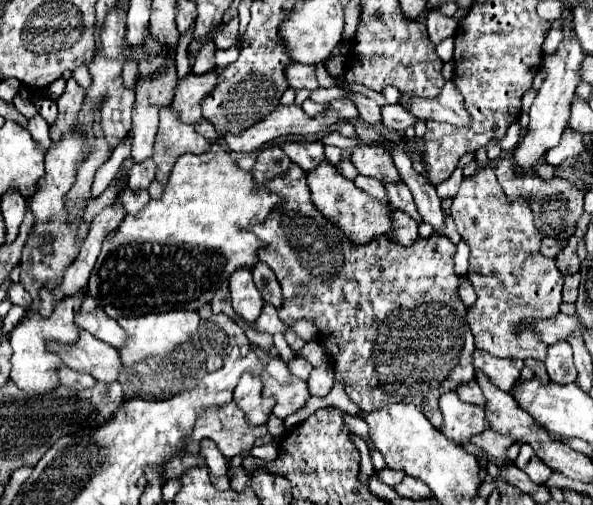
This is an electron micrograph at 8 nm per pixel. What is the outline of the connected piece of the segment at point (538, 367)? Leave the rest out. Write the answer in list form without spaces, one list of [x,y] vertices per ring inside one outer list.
[[[525,360],[525,366],[529,366],[535,372],[535,378],[539,378],[539,382],[549,382],[543,362],[539,362],[539,360]]]

